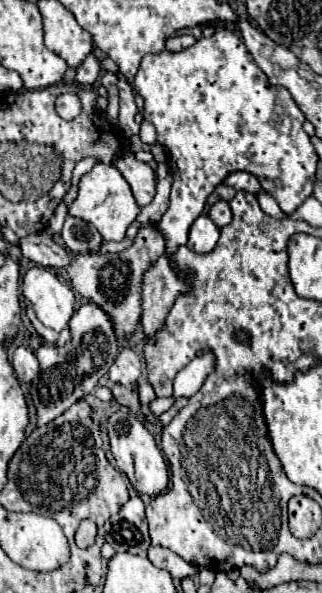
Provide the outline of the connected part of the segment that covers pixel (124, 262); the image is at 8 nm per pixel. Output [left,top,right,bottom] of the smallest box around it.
[66,224,166,340]

